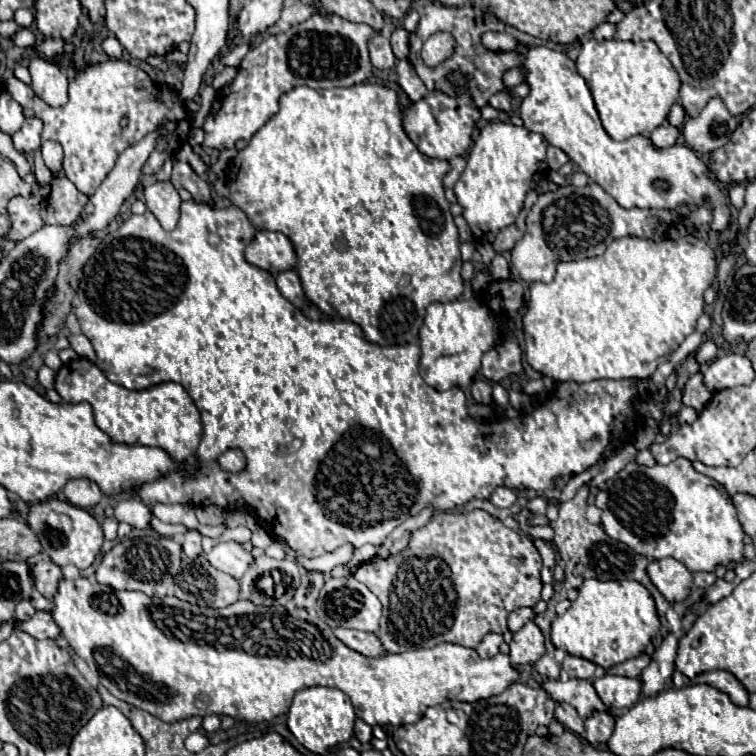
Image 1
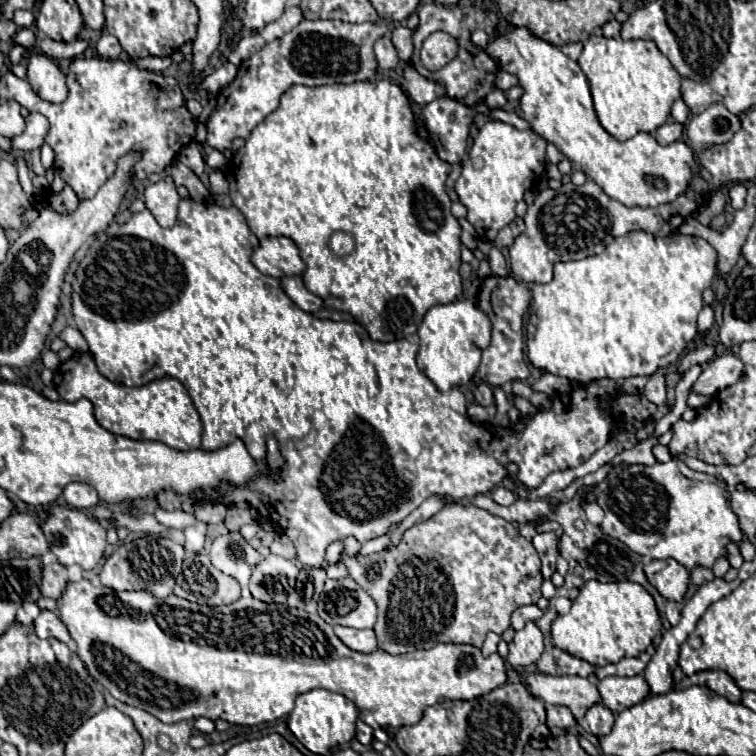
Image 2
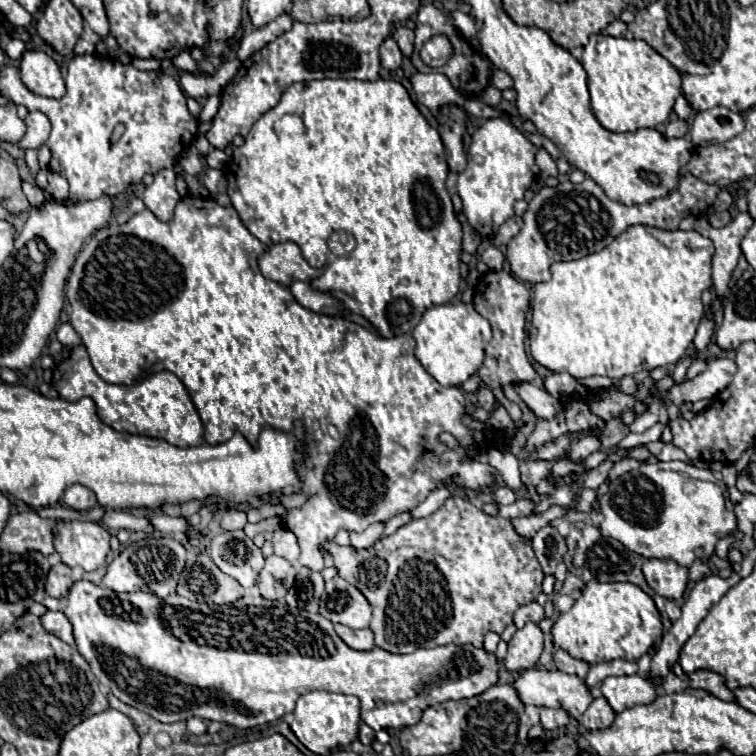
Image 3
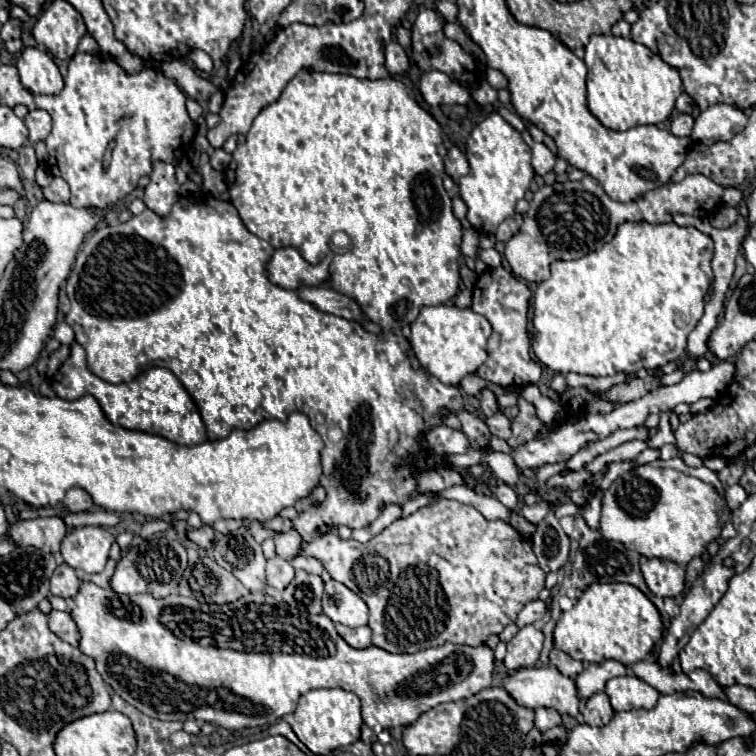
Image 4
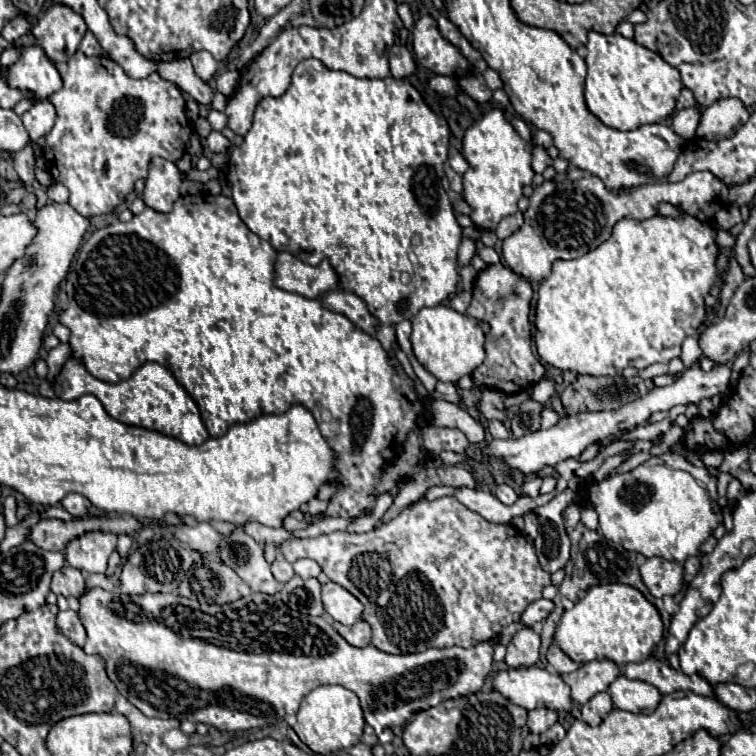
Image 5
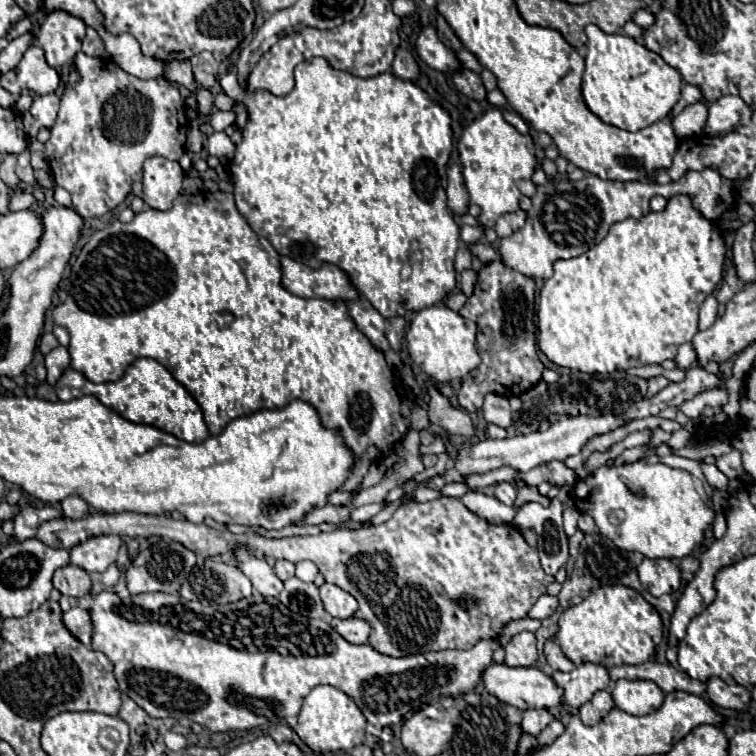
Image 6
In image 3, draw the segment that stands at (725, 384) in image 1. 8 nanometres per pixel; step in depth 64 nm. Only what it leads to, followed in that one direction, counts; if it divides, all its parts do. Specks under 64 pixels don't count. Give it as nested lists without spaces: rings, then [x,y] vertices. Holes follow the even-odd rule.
[[[716,358],[708,362],[708,368],[694,376],[692,380],[686,380],[684,384],[674,384],[670,390],[662,392],[660,400],[654,400],[652,396],[644,398],[642,404],[646,408],[652,408],[656,402],[666,406],[668,402],[674,402],[680,406],[682,402],[698,402],[702,398],[714,398],[718,392],[722,392],[730,382],[736,372],[736,364],[730,358]]]

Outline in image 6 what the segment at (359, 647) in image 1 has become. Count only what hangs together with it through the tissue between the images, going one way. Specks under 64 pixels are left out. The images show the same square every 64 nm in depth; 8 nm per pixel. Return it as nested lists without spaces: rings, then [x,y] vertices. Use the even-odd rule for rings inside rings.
[[[332,618],[330,626],[350,644],[366,644],[370,636],[370,624],[360,618]]]

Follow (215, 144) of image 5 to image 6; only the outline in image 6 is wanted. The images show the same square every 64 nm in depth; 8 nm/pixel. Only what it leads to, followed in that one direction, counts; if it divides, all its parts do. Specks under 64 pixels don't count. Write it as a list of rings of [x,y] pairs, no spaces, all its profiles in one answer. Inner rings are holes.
[[[214,132],[208,138],[208,152],[210,156],[216,156],[222,164],[228,164],[234,158],[236,146],[232,146],[232,140],[224,132]]]

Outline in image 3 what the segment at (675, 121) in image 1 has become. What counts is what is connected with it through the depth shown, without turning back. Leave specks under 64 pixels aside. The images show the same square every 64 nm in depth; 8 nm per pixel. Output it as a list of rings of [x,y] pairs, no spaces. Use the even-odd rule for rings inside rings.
[[[680,96],[680,98],[676,100],[676,104],[674,104],[674,112],[676,112],[678,118],[690,120],[690,116],[692,116],[692,106],[688,104],[688,100],[686,100],[684,96]]]

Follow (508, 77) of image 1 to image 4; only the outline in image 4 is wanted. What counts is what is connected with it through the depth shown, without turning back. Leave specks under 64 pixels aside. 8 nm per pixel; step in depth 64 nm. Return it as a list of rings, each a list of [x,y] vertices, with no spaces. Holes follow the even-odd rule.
[[[488,68],[488,70],[486,70],[486,82],[488,82],[492,88],[496,88],[496,90],[500,90],[500,88],[506,88],[506,86],[508,86],[506,76],[504,76],[502,72],[494,70],[494,68]]]

